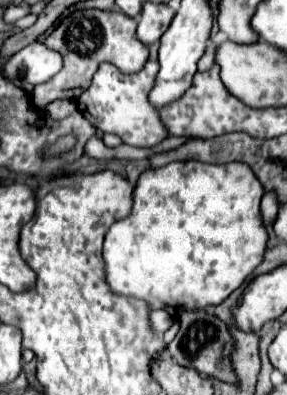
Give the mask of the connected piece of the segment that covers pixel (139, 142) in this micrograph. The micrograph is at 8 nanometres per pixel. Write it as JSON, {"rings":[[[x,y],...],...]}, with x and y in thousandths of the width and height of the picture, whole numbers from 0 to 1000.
{"rings":[[[516,152],[498,177],[470,187],[429,187],[380,157],[359,157],[324,192],[317,218],[275,243],[268,273],[282,289],[352,334],[408,339],[436,365],[477,375],[526,375],[575,349],[575,319],[561,319],[557,291],[519,268],[505,238],[519,238],[519,218],[533,218],[533,187],[554,180],[551,154]]]}

